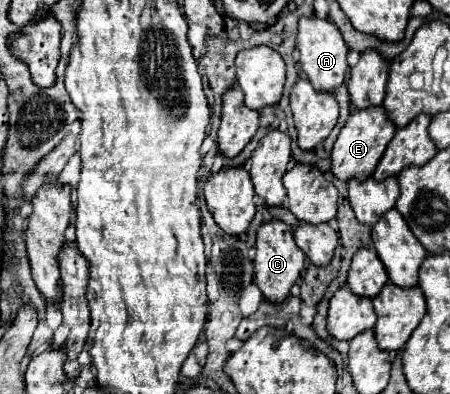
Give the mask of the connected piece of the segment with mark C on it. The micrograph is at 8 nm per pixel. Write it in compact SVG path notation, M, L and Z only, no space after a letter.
M267 221L257 229L257 241L255 241L255 283L261 289L261 293L273 301L281 303L287 295L291 285L299 279L303 267L305 267L305 253L295 245L291 227L283 221Z

